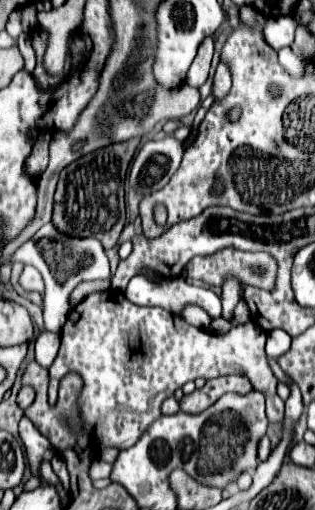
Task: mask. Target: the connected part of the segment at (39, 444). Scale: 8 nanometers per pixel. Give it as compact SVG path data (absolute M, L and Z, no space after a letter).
M22 417L22 421L20 421L20 439L26 447L30 469L34 475L38 475L40 461L42 459L50 461L54 457L54 449L50 445L50 441L36 429L36 425L28 417Z

